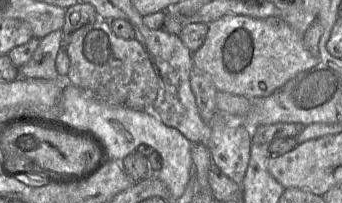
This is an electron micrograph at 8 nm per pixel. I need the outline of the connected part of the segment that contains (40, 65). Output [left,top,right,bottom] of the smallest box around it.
[20,30,63,79]

